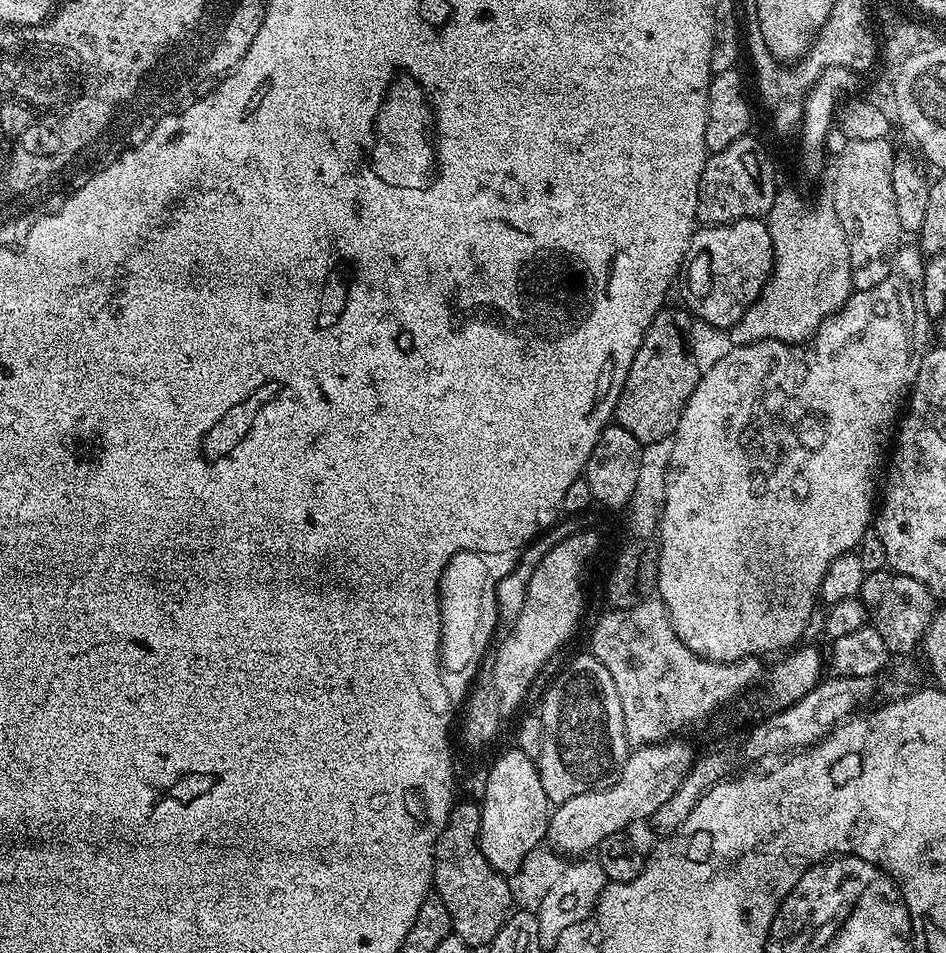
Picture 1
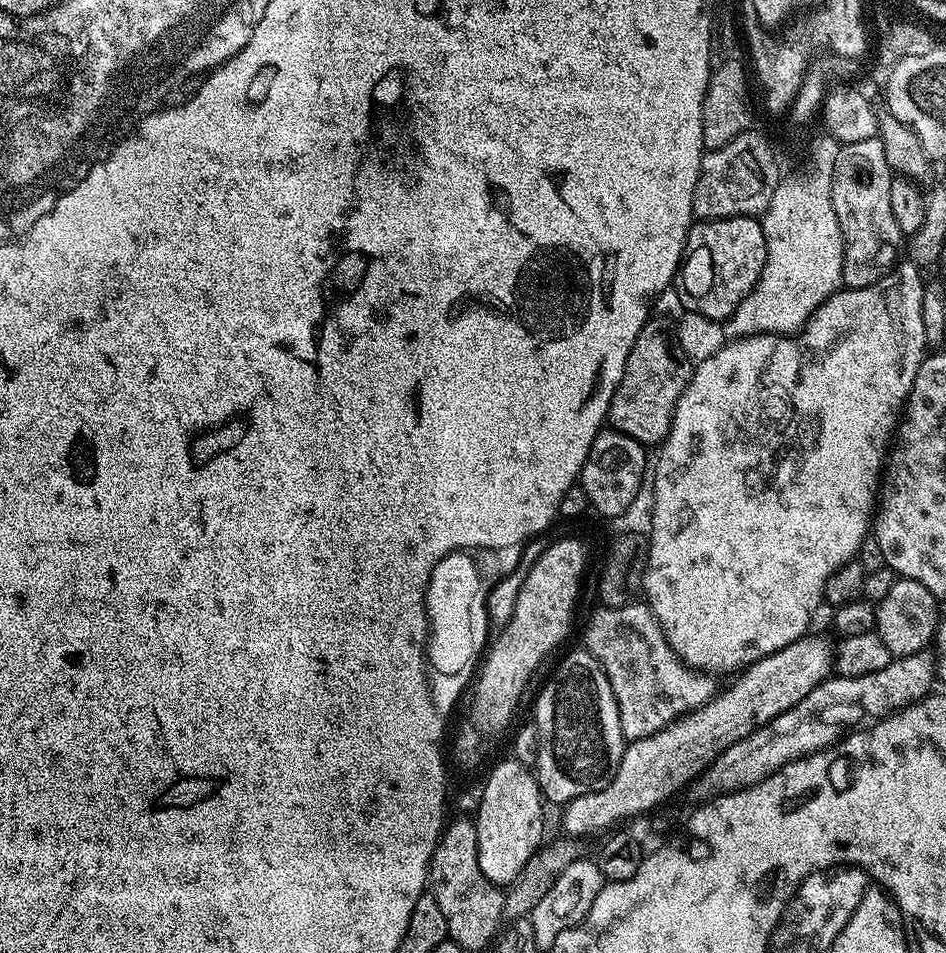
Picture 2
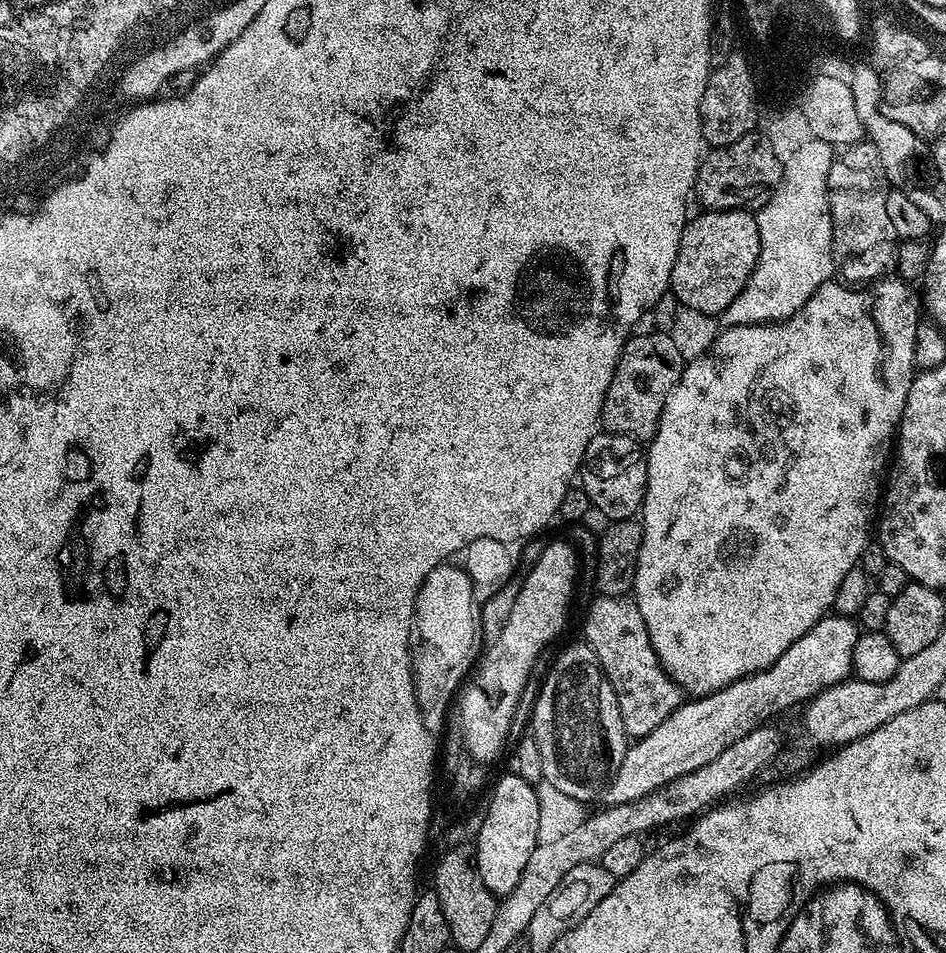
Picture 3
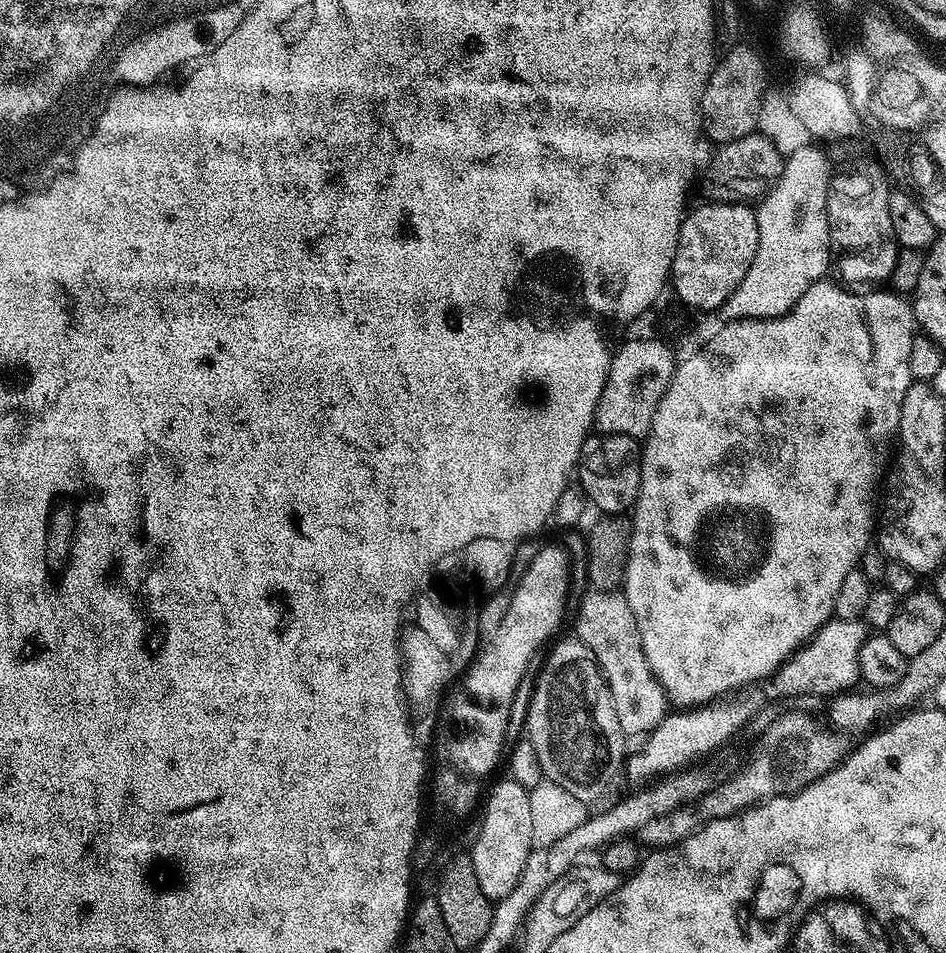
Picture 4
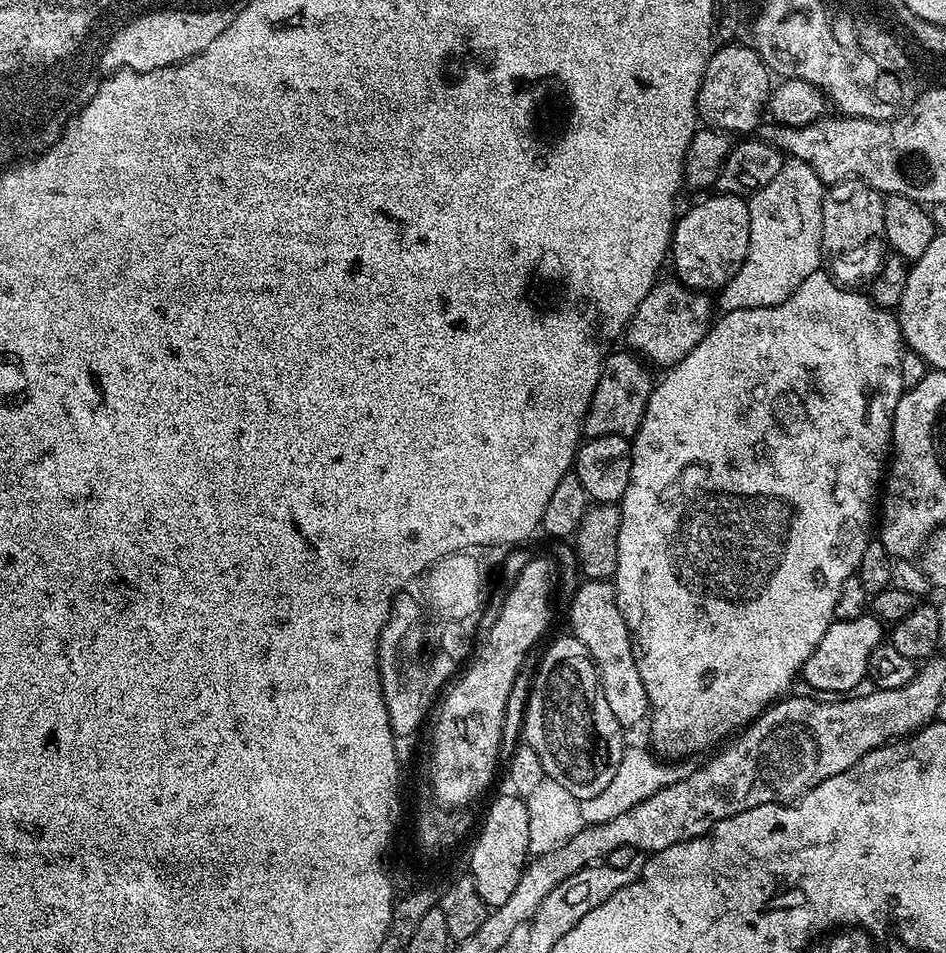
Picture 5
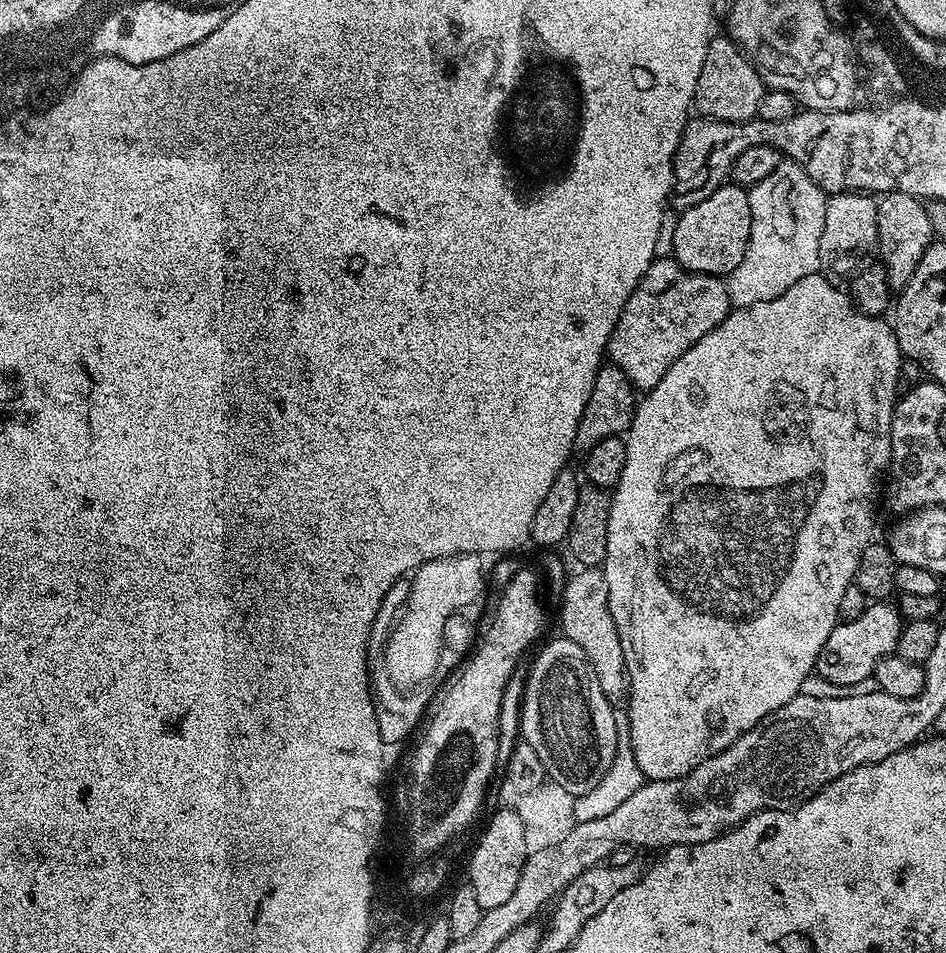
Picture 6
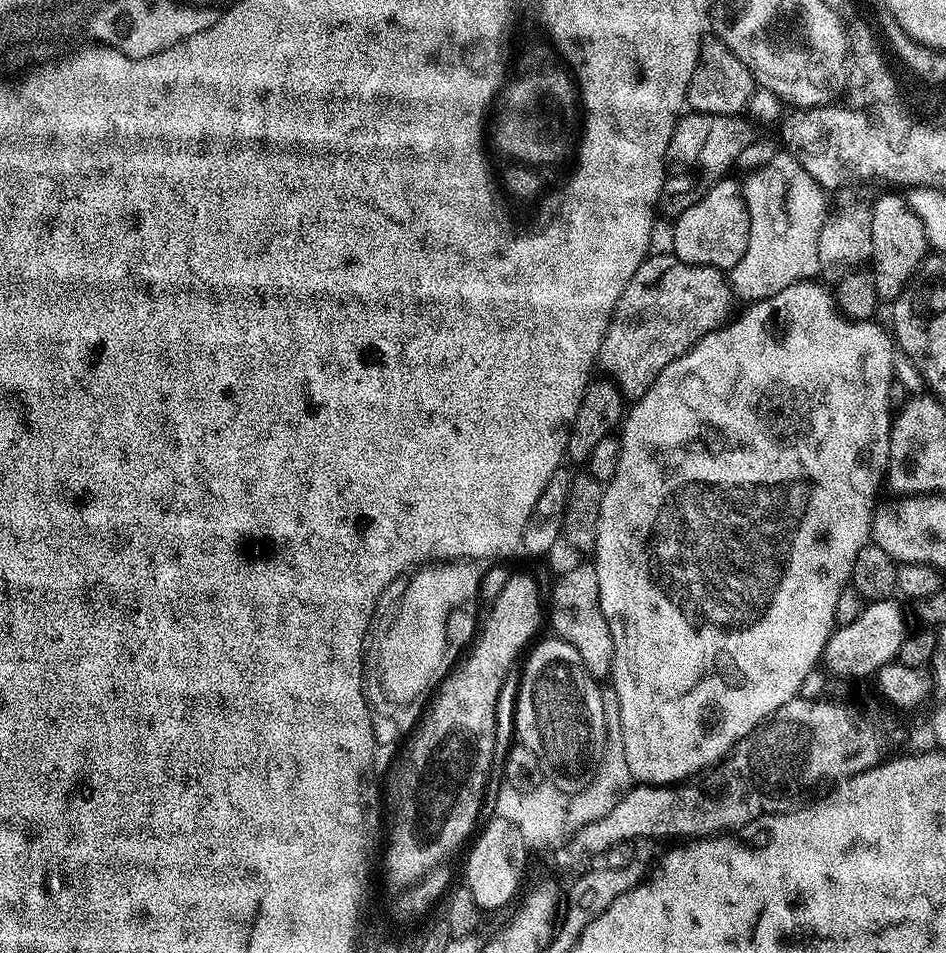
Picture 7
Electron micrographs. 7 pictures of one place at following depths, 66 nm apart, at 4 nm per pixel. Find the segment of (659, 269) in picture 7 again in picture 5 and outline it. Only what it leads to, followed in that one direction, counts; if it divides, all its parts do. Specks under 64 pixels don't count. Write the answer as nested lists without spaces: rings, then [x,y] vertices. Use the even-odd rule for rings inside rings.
[[[675,278],[664,279],[657,279],[650,294],[642,298],[626,329],[627,347],[641,361],[649,365],[657,364],[660,370],[673,368],[678,362],[682,362],[682,358],[686,358],[686,354],[690,354],[690,350],[694,350],[694,346],[698,346],[698,342],[706,338],[708,329],[714,323],[714,304],[713,301],[712,304],[708,301],[709,297],[705,293],[688,288]]]

